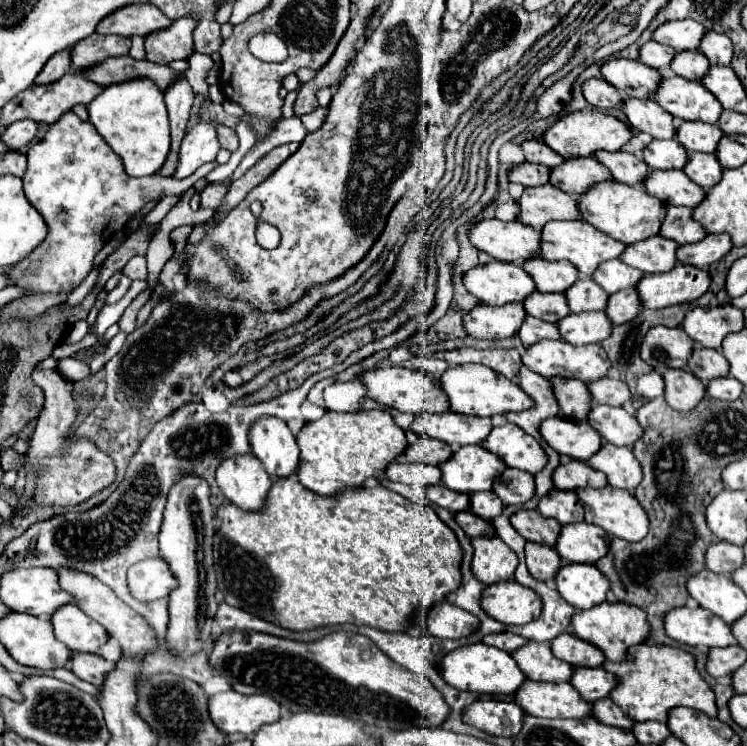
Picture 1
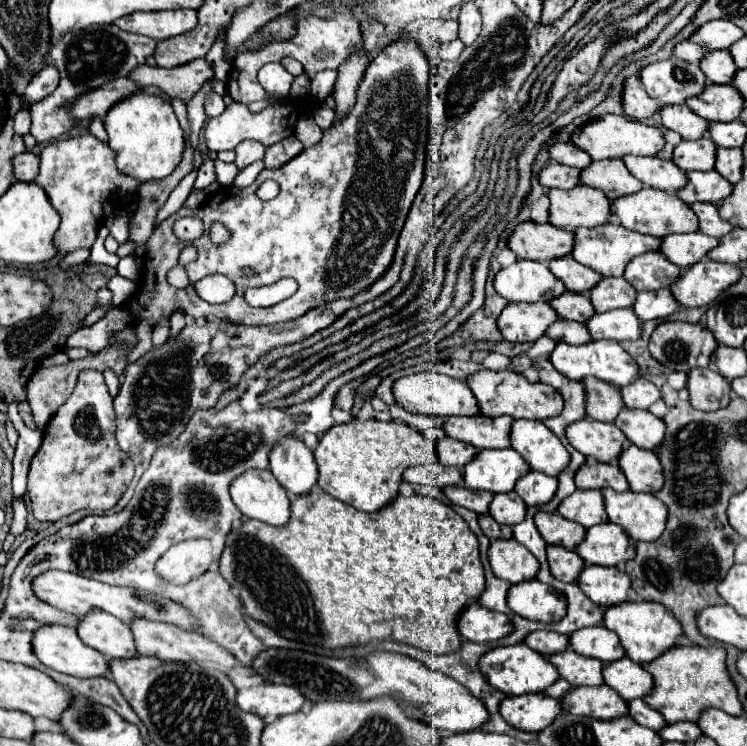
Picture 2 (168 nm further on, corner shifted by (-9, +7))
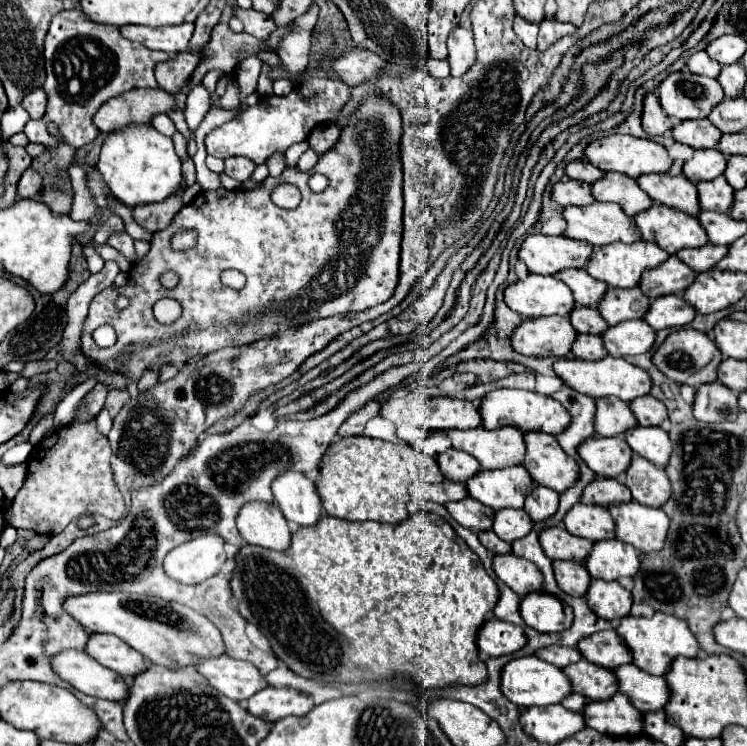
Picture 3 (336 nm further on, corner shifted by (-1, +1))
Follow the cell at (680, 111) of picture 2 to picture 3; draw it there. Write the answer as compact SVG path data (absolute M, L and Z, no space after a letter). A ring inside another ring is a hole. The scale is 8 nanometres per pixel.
M708 119L684 121L672 129L672 137L678 143L690 145L694 149L712 149L718 145L722 131L718 131Z

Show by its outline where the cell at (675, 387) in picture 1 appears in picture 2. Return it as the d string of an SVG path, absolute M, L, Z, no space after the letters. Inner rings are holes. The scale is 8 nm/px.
M692 369L688 373L688 395L694 409L714 411L730 403L730 381L714 369Z

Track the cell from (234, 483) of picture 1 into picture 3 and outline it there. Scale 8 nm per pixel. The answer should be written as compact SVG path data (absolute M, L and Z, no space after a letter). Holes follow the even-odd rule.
M254 501L244 505L236 525L248 545L266 547L272 551L286 551L290 547L292 533L288 529L288 521L280 515L274 503Z

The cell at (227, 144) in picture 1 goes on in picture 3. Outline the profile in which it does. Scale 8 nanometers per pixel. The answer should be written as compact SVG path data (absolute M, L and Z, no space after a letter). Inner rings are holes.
M230 157L230 159L226 161L224 173L226 173L228 177L232 177L232 179L236 179L236 181L242 183L242 181L250 179L254 167L256 167L256 165L254 165L252 161L244 159L244 157Z

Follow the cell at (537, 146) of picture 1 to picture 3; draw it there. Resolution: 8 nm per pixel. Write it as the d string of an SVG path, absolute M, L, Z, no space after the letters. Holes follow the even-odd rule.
M586 157L580 159L580 161L572 161L568 163L566 167L566 175L570 179L576 179L576 181L586 181L586 183L596 183L598 179L604 177L604 171L600 171L598 167L594 167Z

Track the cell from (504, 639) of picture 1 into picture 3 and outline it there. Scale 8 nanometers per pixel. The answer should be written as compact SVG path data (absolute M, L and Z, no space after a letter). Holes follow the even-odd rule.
M550 645L550 647L542 649L542 651L538 651L536 655L538 655L540 659L548 661L548 663L554 663L554 665L560 667L560 669L564 669L564 667L568 667L568 665L572 665L572 663L578 663L578 661L582 659L582 655L580 655L578 649L560 647L560 645Z

